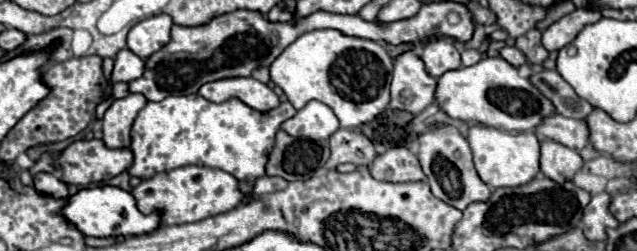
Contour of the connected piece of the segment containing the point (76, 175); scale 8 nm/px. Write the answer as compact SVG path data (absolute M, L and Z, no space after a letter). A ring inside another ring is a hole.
M100 139L72 141L54 157L66 185L104 183L132 165L130 149L108 149Z

